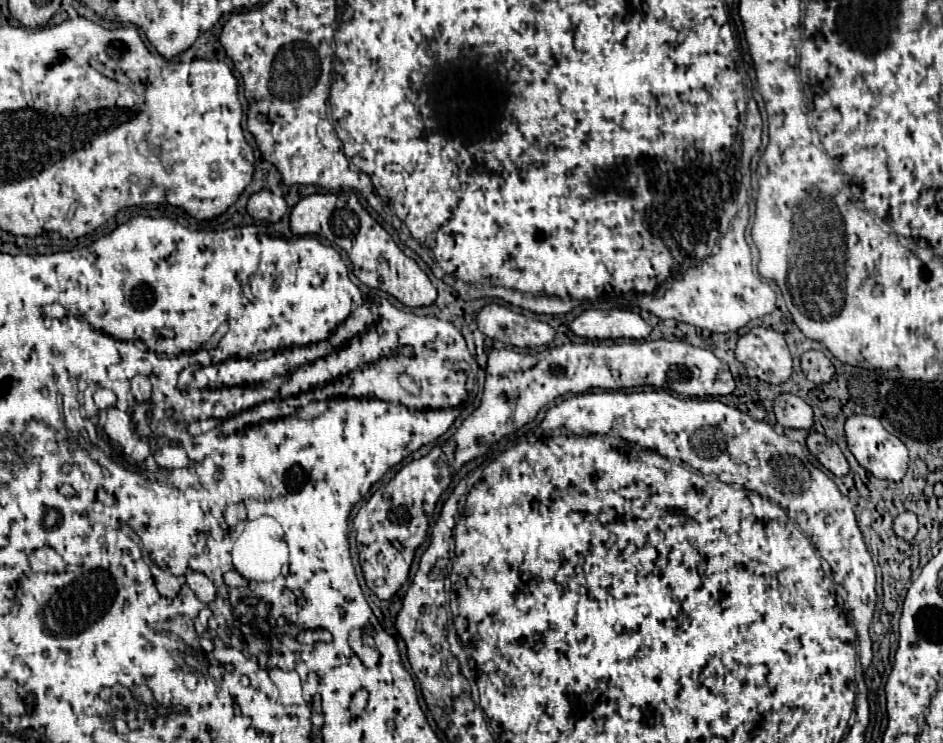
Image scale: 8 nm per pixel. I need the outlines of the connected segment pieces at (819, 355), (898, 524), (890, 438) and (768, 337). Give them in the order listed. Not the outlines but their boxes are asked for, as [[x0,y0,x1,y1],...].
[[800,351,834,385],[894,511,918,541],[846,415,908,481],[736,327,792,385]]

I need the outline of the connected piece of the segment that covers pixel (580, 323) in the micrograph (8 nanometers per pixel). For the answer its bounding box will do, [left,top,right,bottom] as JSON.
[568,311,650,339]

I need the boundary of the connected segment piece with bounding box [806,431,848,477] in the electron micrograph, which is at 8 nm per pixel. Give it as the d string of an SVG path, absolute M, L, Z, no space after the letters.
M812 431L812 433L808 435L808 439L806 439L806 445L808 445L810 453L812 453L828 471L832 471L832 473L838 475L838 477L848 473L848 461L846 461L846 457L842 455L840 447L838 447L834 441L830 441L830 439L826 439L824 435Z

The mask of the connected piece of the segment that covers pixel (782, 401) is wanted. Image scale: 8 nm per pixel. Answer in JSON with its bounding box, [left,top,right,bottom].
[774,395,814,429]

